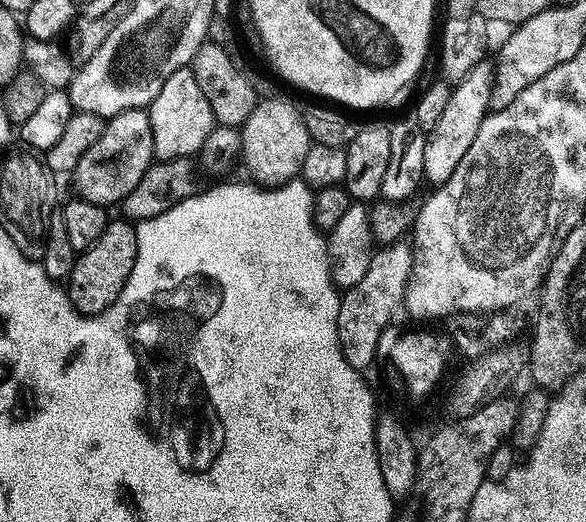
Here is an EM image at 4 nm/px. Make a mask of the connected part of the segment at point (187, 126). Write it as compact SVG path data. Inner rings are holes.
M190 67L172 71L172 75L164 79L164 87L160 87L160 95L152 99L148 112L152 123L154 156L159 161L201 154L204 150L204 139L212 135L216 124L208 98L204 91L200 91L200 83L196 83L196 75Z

